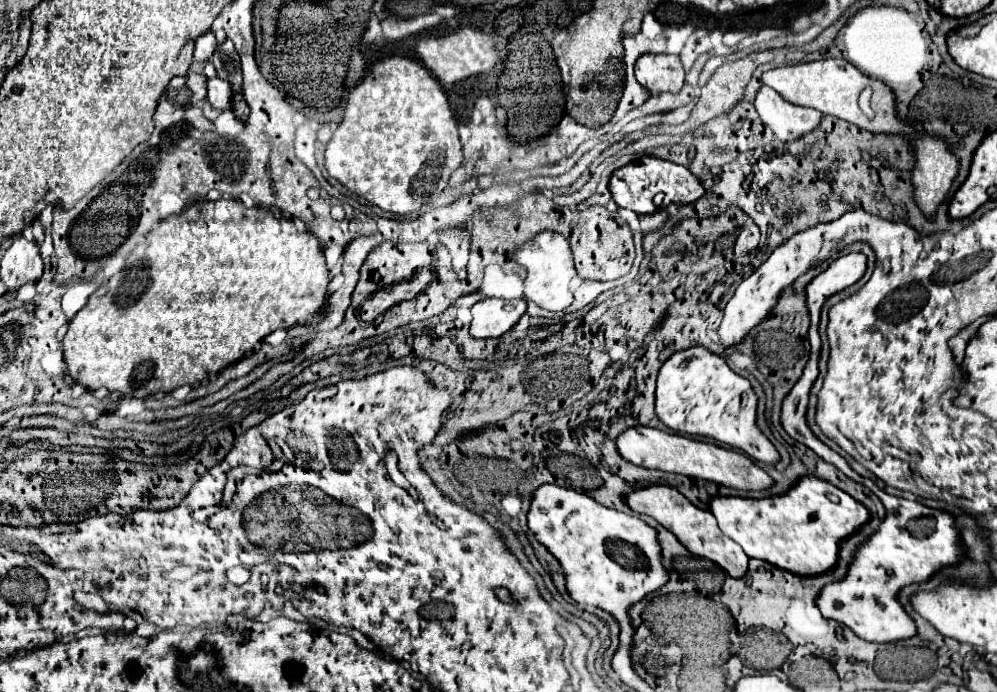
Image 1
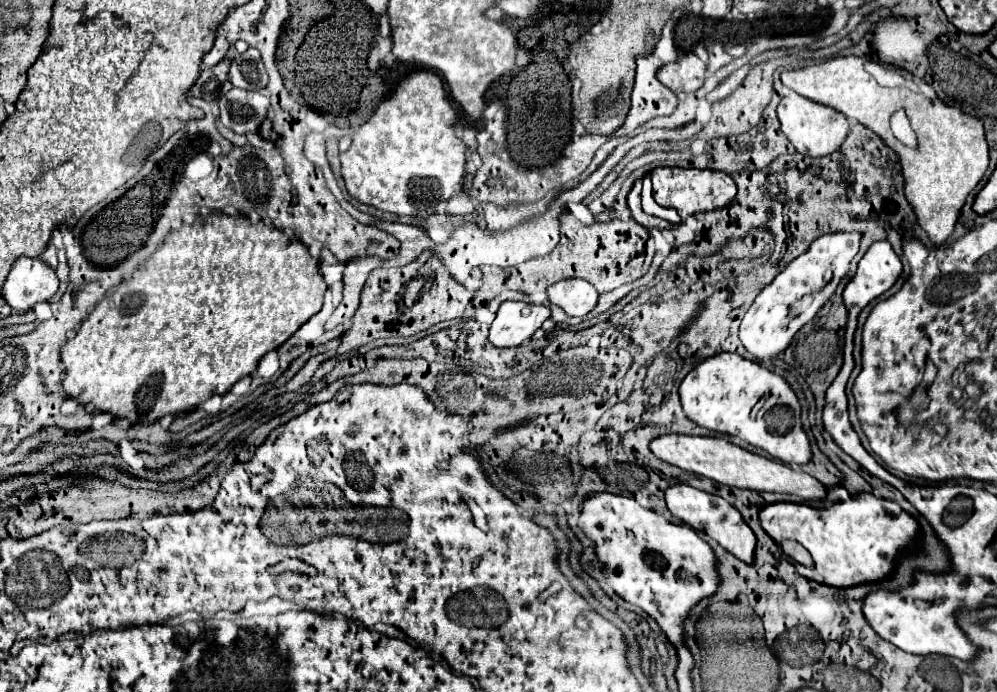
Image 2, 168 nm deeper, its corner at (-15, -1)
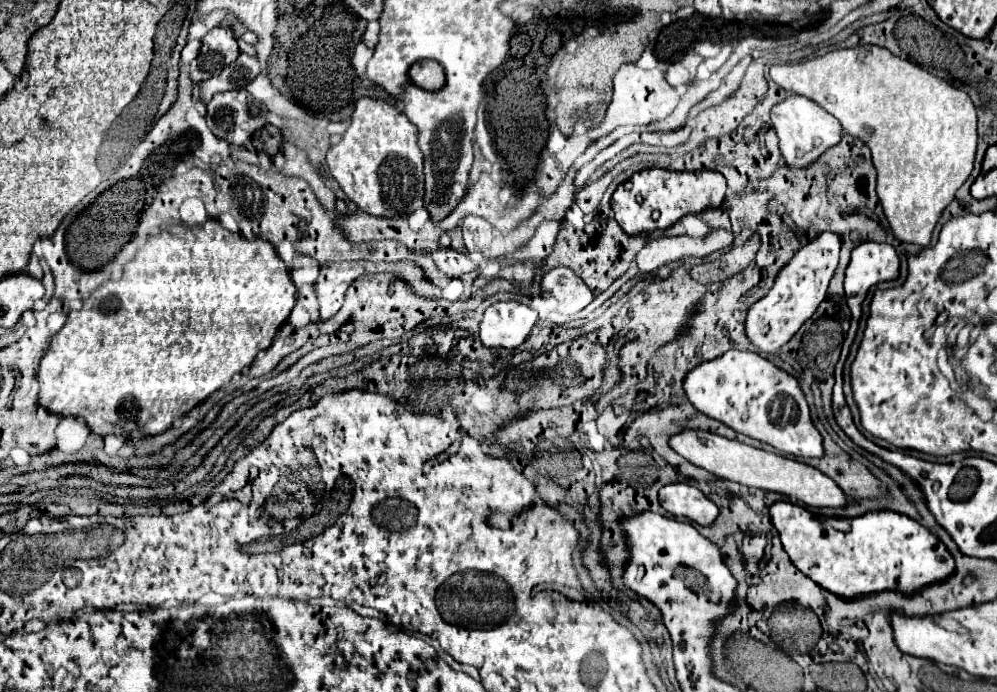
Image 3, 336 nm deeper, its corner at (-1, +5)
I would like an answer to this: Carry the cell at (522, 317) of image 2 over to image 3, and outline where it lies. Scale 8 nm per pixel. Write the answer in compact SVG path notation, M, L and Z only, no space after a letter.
M498 301L484 311L480 341L486 347L514 349L524 343L536 325L538 313L518 301Z

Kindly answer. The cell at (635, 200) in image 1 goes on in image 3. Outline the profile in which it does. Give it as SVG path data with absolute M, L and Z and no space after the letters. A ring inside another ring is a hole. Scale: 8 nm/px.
M644 169L632 175L632 189L624 189L622 185L612 195L612 211L614 219L622 229L630 235L650 233L656 229L668 229L684 215L702 213L706 209L716 209L724 201L726 179L716 171L696 171L696 173L680 173L666 169ZM652 211L660 211L658 221L652 219Z

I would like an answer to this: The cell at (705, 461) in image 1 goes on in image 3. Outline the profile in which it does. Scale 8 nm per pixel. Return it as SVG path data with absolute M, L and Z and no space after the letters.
M686 429L670 439L670 447L680 453L684 459L690 463L710 471L716 477L724 477L748 487L758 487L766 491L774 491L792 499L798 499L798 503L804 503L808 507L846 507L848 497L846 493L822 471L818 471L812 465L800 463L796 459L778 455L778 453L768 453L738 441L730 441L726 437L720 437L710 431L700 431L700 429Z

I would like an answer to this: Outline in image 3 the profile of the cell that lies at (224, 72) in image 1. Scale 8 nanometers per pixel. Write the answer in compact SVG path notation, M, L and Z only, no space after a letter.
M242 53L234 63L226 65L218 75L212 75L206 81L198 83L198 93L202 103L210 103L212 95L232 89L244 89L260 73L260 65L254 57Z

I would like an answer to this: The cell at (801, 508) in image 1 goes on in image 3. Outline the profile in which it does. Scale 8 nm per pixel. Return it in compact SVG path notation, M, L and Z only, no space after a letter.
M788 501L774 503L770 517L792 563L820 587L846 601L882 591L918 593L918 589L934 585L934 581L946 581L954 573L956 563L946 545L928 527L902 513L866 513L850 519L846 533L836 531L828 521Z

